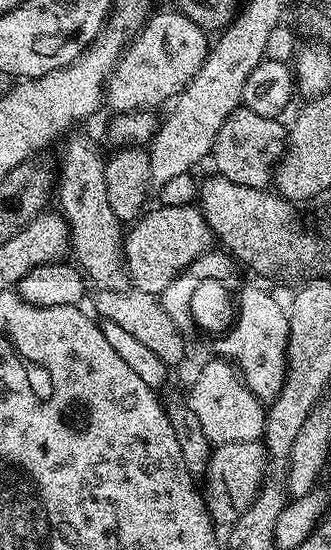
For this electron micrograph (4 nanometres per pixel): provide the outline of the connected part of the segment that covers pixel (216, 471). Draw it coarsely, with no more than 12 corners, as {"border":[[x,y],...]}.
{"border":[[260,441],[211,450],[202,496],[217,526],[242,519],[264,484]]}

